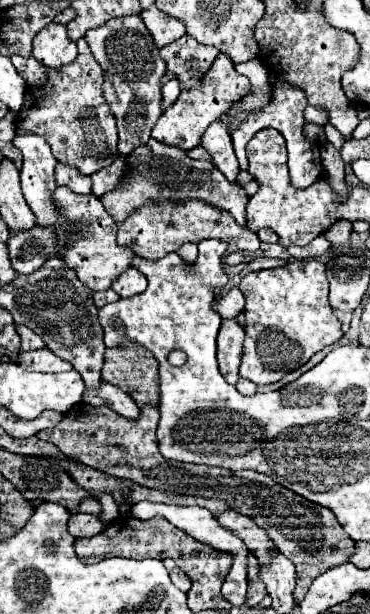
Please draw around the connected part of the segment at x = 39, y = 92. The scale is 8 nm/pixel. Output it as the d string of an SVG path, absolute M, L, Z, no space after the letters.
M86 40L78 44L78 58L60 68L48 68L48 82L40 88L28 88L24 98L24 108L18 112L18 128L24 132L36 132L46 138L52 154L62 164L76 166L82 174L92 172L112 164L118 152L118 130L116 118L112 116L108 102L102 98L102 68L94 60Z

